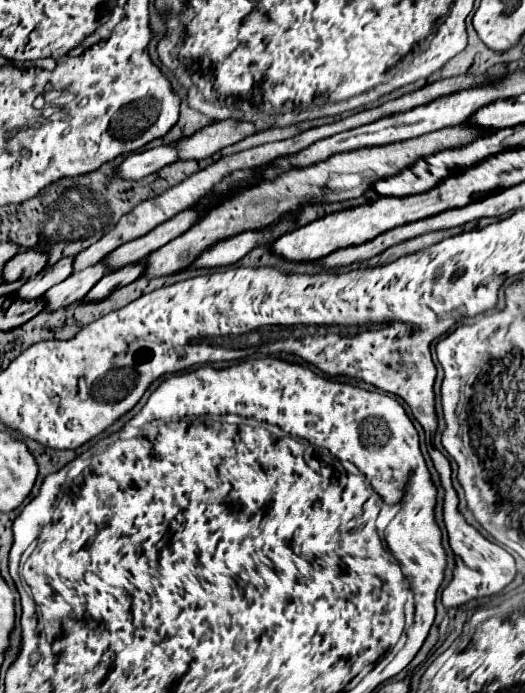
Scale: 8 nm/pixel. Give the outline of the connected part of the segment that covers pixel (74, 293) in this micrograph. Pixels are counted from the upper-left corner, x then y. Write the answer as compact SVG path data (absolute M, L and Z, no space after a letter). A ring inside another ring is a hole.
M95 263L93 267L87 267L87 271L79 271L75 275L69 275L63 283L57 283L47 293L41 295L41 299L47 299L45 311L57 311L61 307L67 307L79 299L107 273L107 267L103 263Z

